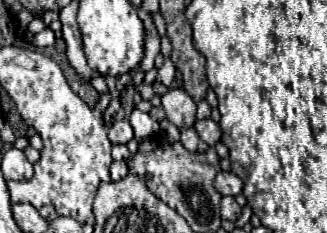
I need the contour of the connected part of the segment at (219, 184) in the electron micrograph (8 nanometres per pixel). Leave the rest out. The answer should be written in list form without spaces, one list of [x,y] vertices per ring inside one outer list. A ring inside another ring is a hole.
[[[220,171],[214,181],[214,187],[220,191],[220,195],[232,195],[232,197],[242,193],[242,185],[244,185],[242,179],[232,171]]]

